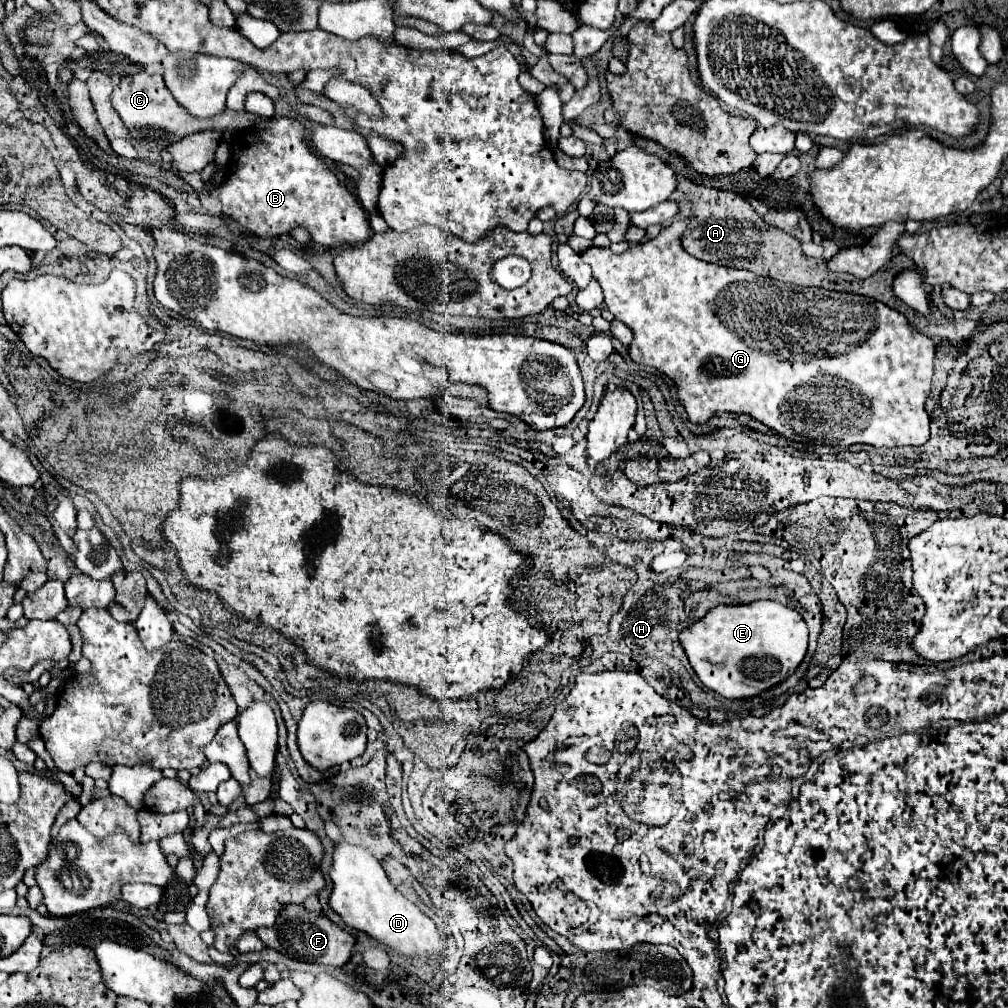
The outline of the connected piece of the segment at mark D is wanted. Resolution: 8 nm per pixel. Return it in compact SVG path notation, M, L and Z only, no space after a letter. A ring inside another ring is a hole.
M346 840L336 842L328 876L334 884L330 894L330 908L338 912L350 928L362 930L402 954L420 956L438 954L442 950L442 938L434 922L392 886L380 862L370 854L370 850L348 844Z

